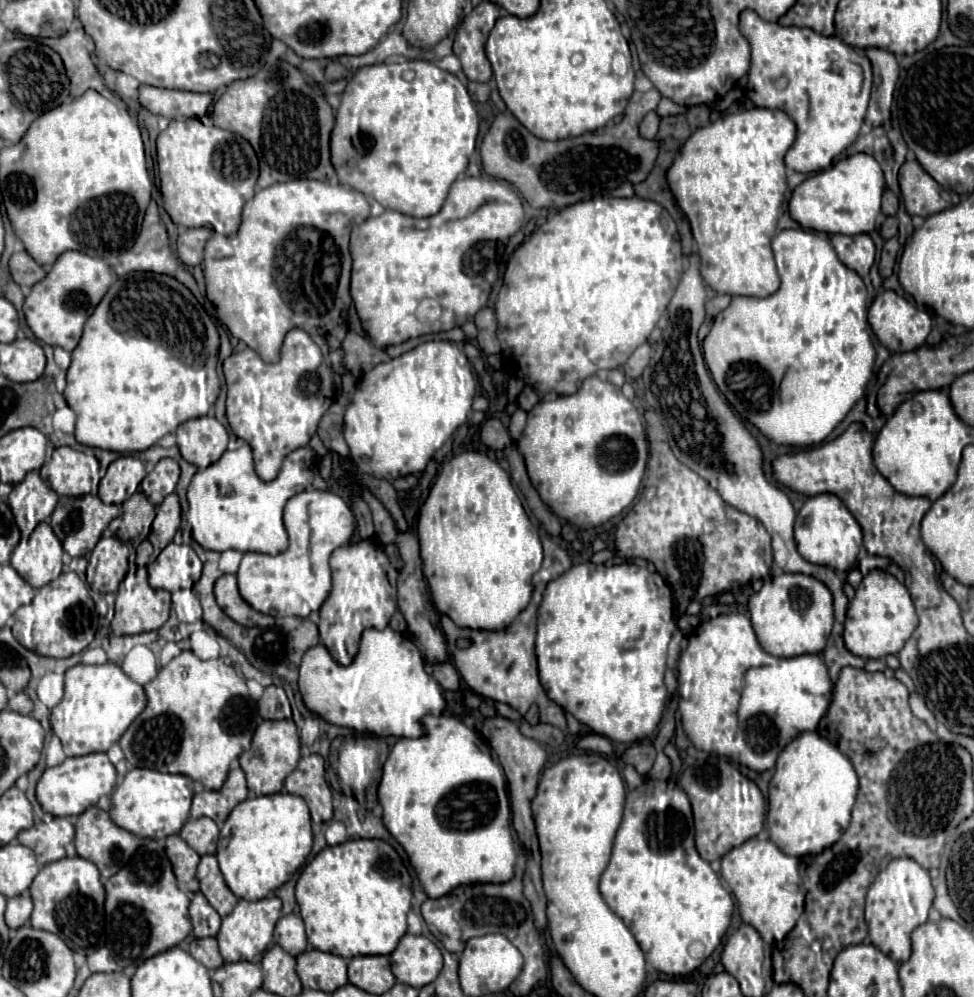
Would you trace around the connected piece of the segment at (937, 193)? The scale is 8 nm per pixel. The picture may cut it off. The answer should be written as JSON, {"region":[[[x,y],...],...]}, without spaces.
{"region":[[[916,160],[902,164],[898,180],[902,200],[910,216],[928,218],[952,206],[950,200],[944,200],[942,186],[928,172],[924,172],[924,168]]]}

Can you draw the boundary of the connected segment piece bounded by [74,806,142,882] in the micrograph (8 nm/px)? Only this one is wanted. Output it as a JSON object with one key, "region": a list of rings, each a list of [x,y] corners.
{"region":[[[92,806],[88,808],[84,814],[78,816],[78,822],[76,822],[76,850],[78,850],[78,856],[94,862],[102,874],[102,880],[106,882],[112,874],[116,874],[120,870],[120,866],[126,866],[128,864],[128,858],[132,858],[132,854],[142,846],[142,838],[116,826],[108,812],[100,810],[98,806]]]}

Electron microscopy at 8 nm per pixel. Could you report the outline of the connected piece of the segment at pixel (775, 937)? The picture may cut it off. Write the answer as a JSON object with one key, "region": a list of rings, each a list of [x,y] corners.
{"region":[[[750,838],[738,848],[732,848],[722,858],[722,878],[734,892],[738,900],[740,918],[744,924],[754,926],[762,940],[769,945],[785,939],[790,930],[796,925],[803,907],[805,892],[794,891],[797,885],[802,886],[802,878],[798,874],[798,858],[784,854],[774,842]]]}

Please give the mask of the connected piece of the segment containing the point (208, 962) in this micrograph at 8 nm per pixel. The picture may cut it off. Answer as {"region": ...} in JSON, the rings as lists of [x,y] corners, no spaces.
{"region":[[[200,938],[200,940],[192,940],[190,942],[190,954],[202,962],[208,970],[216,970],[224,964],[220,952],[218,952],[218,944],[214,938]]]}

